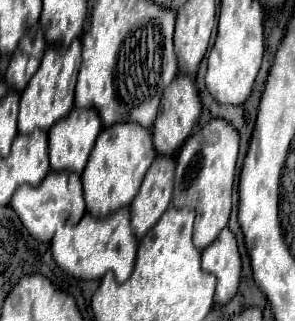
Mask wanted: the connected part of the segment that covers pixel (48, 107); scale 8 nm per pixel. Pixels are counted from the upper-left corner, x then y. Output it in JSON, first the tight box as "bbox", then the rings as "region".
{"bbox":[19,39,81,135],"region":[[[75,39],[73,45],[65,51],[61,51],[59,47],[49,47],[45,51],[41,69],[37,69],[37,73],[33,75],[33,81],[29,81],[25,93],[21,93],[19,135],[29,135],[35,129],[49,131],[55,121],[69,115],[69,111],[73,109],[73,95],[75,95],[79,63],[81,63],[81,41],[79,39]]]}

